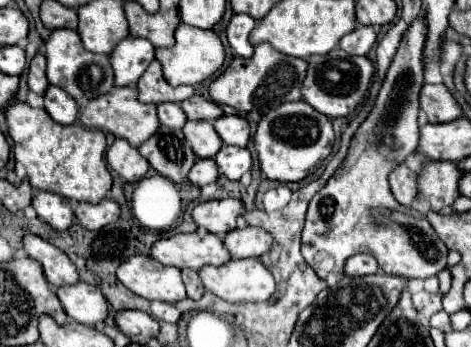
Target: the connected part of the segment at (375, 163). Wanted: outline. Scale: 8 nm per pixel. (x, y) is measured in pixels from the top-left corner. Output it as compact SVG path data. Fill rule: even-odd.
M419 16L403 34L401 46L385 76L377 102L367 120L355 132L347 158L309 202L301 252L321 280L325 280L329 274L345 274L347 258L359 252L375 256L385 274L407 280L431 278L447 268L449 250L441 238L437 238L433 226L425 216L409 216L409 210L393 198L387 180L389 174L417 150L419 94L425 84L421 64L423 44L425 22L423 16Z

